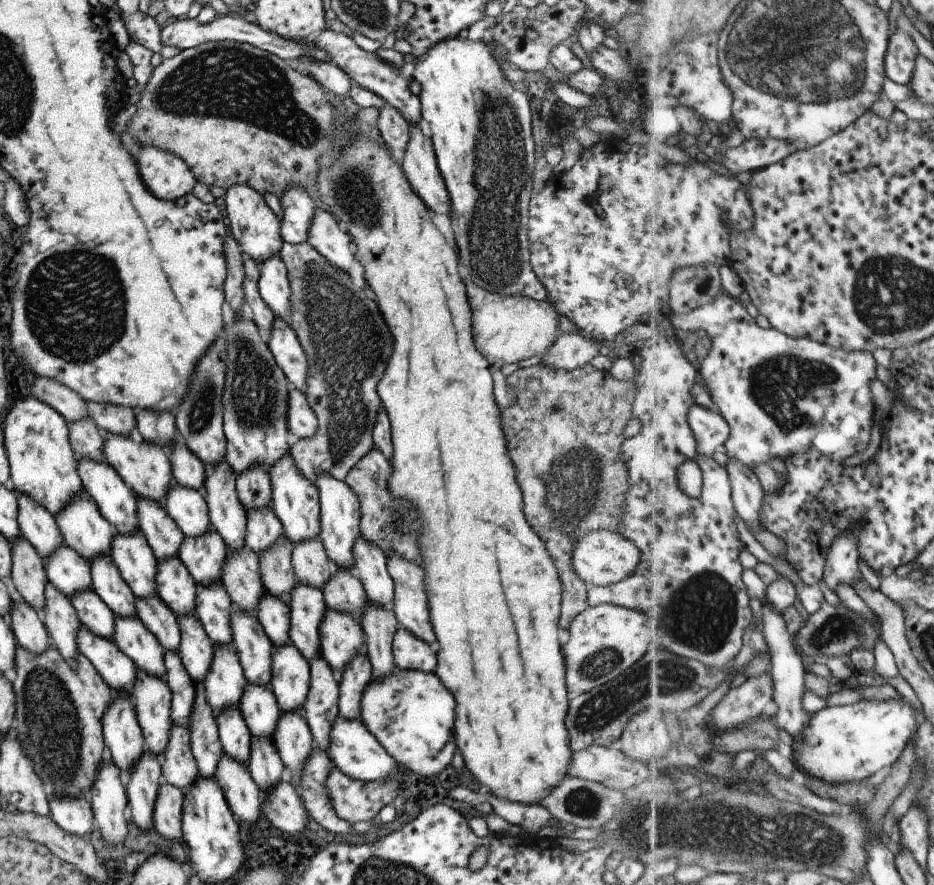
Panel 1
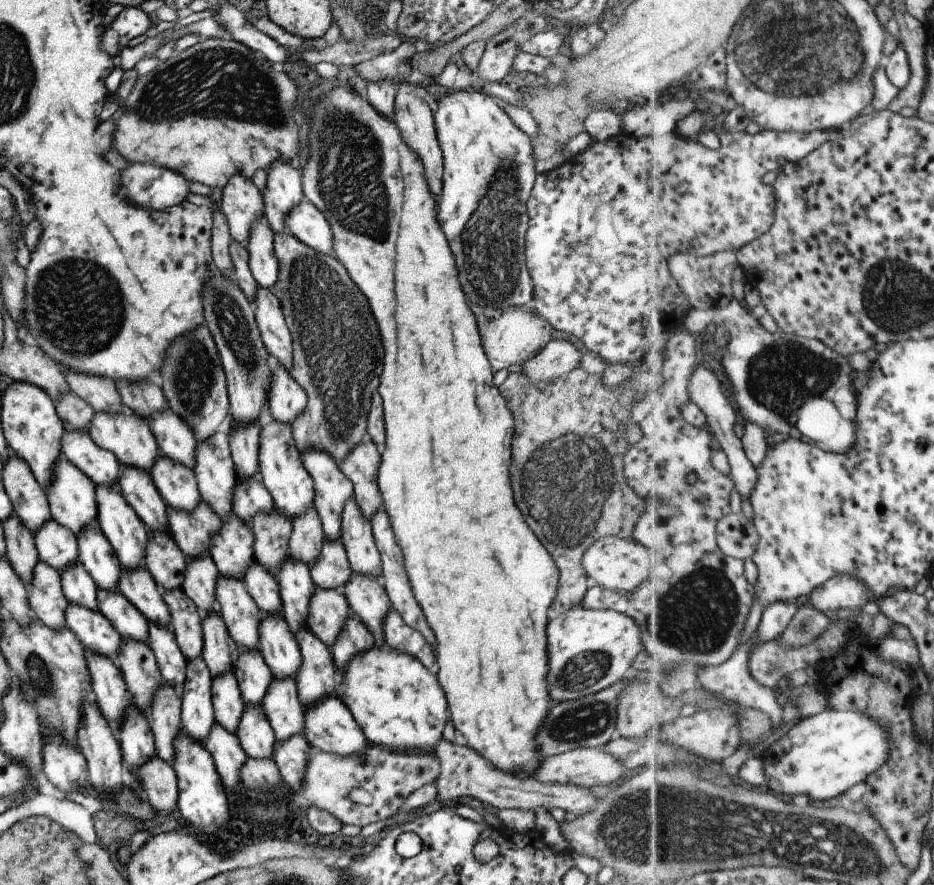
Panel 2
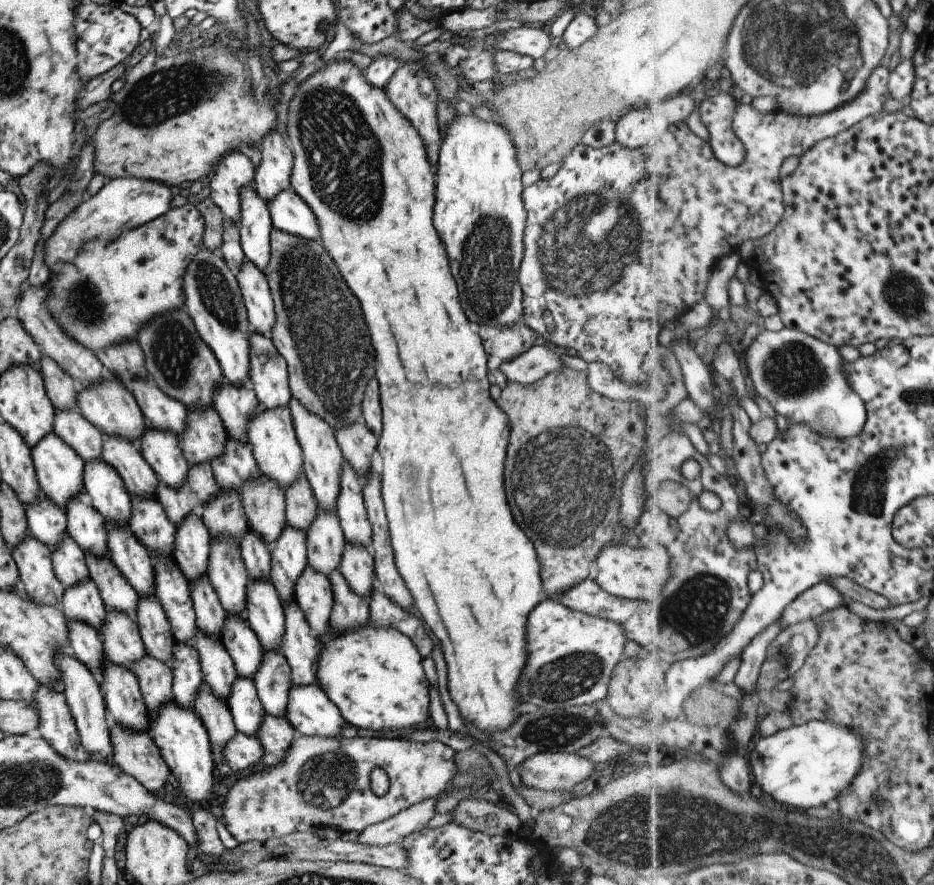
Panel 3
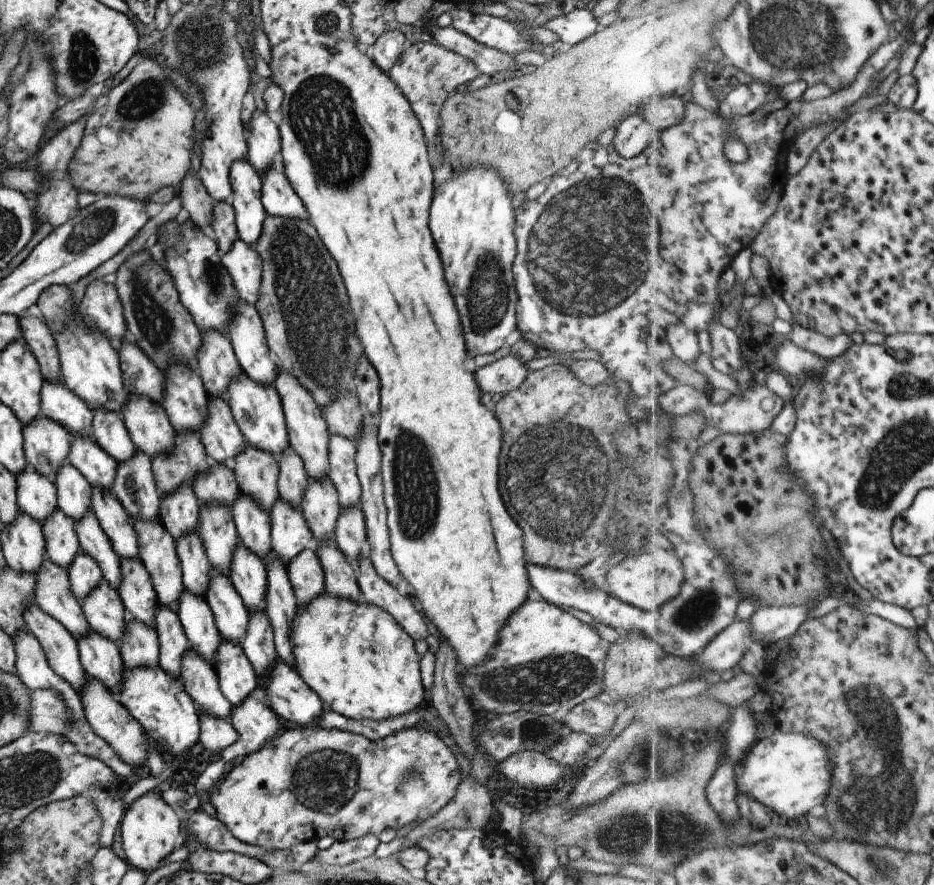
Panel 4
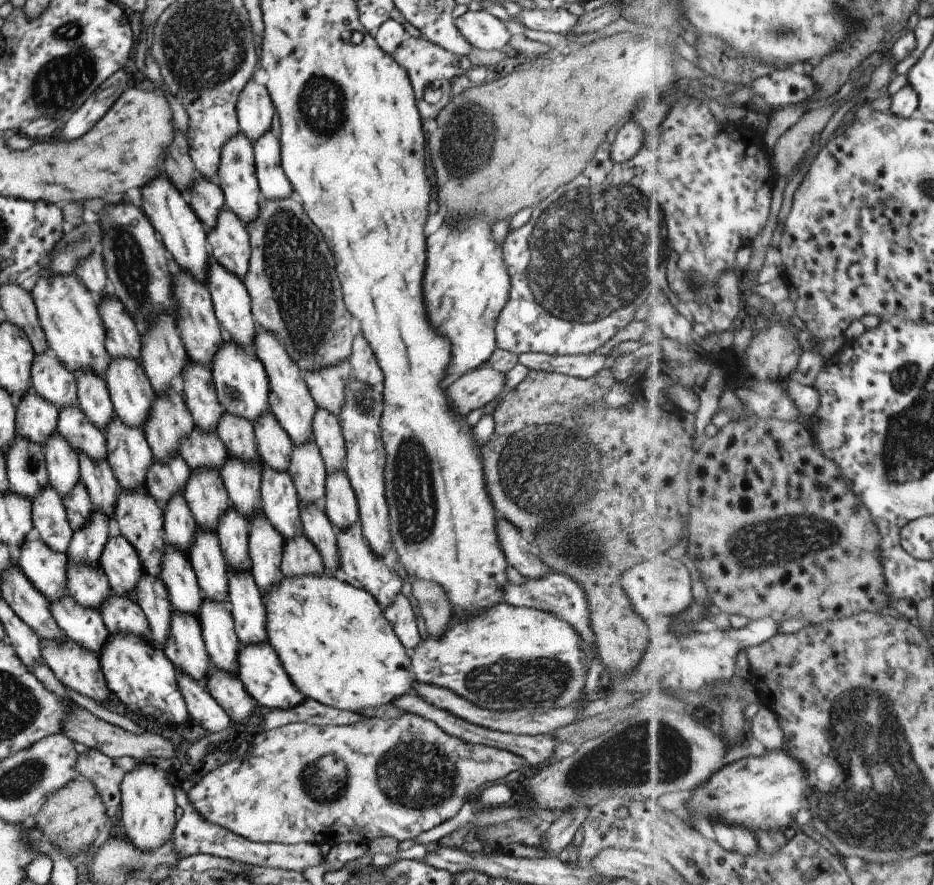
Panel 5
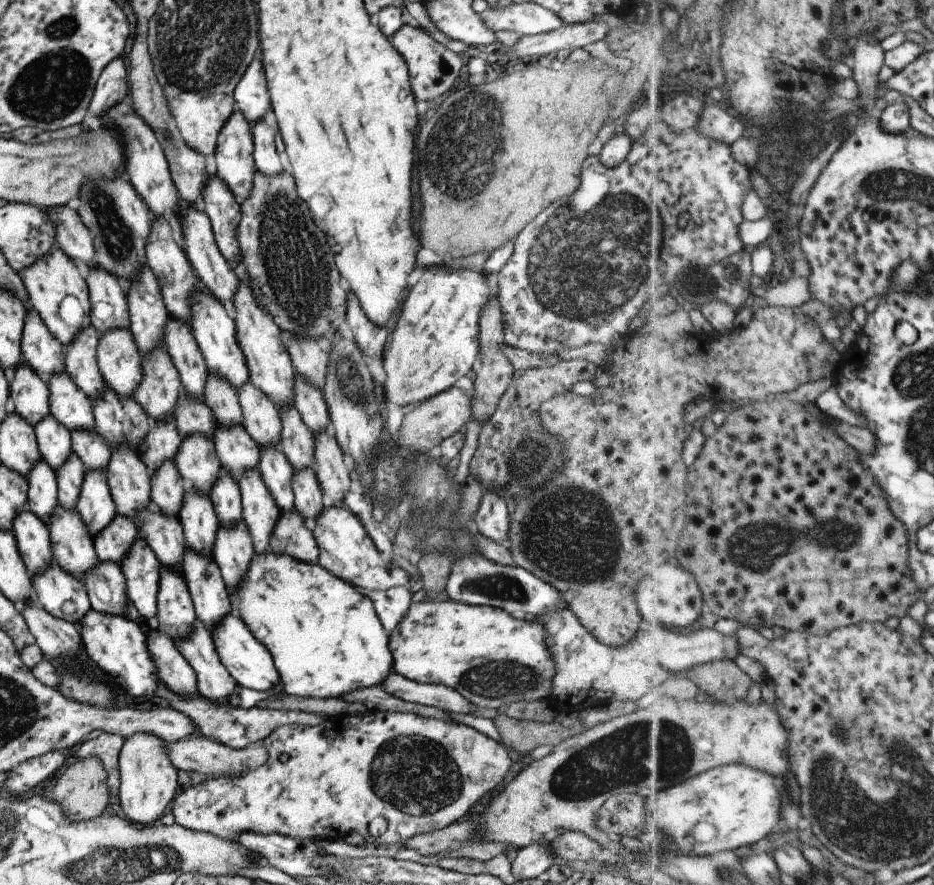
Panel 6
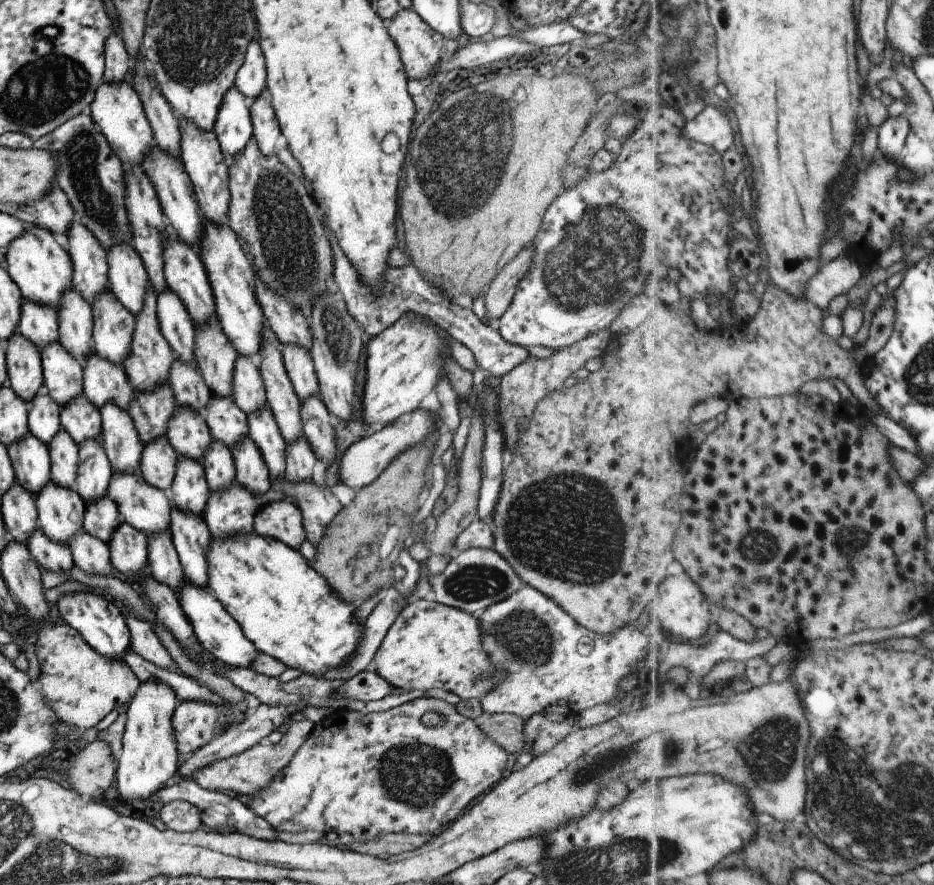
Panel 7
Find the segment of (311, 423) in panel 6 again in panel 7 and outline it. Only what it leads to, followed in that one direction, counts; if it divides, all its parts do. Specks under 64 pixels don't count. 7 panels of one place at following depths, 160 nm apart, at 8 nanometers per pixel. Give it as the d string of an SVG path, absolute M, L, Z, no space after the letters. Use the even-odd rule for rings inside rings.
M282 344L282 361L299 402L318 392L318 380L308 350L296 344Z

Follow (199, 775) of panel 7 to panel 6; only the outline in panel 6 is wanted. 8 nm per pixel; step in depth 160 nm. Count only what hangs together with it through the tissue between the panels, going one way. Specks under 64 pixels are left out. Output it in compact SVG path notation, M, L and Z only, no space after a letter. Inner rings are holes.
M207 737L181 739L180 741L166 744L166 753L176 770L199 772L199 774L205 774L208 778L237 776L245 771L259 768L268 759L265 747L261 744L253 744L253 746L243 747L242 749L232 749Z

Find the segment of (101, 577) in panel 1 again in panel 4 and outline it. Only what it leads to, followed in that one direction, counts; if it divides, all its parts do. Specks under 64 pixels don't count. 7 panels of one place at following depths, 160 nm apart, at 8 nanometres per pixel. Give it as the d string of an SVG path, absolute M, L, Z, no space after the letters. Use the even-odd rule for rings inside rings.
M69 462L63 463L52 481L56 488L56 508L73 522L90 509L90 484Z

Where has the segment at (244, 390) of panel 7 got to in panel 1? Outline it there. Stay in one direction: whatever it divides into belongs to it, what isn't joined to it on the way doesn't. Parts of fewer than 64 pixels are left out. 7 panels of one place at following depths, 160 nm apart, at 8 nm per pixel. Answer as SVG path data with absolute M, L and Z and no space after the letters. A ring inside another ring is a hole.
M318 536L295 543L290 552L290 563L297 582L319 590L332 575L331 561Z

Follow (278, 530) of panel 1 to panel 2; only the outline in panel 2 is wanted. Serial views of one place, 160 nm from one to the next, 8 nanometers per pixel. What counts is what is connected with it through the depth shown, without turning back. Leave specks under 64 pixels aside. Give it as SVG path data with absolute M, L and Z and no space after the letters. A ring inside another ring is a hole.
M257 472L250 477L236 478L231 502L232 512L247 524L250 524L253 513L266 513L273 509L272 498L260 481L260 475Z

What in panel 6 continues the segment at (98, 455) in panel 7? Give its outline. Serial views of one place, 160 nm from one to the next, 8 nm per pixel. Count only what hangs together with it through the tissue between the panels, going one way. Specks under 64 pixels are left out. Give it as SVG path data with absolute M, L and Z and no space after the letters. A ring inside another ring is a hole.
M103 469L84 470L75 508L91 536L109 524L116 512Z

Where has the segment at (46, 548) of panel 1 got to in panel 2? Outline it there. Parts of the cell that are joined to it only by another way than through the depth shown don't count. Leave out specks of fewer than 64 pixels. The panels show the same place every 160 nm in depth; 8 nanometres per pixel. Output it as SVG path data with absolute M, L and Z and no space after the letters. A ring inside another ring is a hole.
M9 454L6 461L2 463L1 476L2 487L12 504L12 512L32 532L32 534L45 522L50 519L48 502L45 490L43 490L32 477L29 465L22 461L21 457Z

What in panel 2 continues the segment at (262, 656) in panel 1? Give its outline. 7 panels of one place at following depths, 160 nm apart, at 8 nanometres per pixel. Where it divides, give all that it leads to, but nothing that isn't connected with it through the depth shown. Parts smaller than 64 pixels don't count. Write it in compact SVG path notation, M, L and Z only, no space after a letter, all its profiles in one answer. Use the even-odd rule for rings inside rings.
M219 575L216 578L214 597L217 613L239 650L257 649L257 625L264 613L247 594L243 581Z

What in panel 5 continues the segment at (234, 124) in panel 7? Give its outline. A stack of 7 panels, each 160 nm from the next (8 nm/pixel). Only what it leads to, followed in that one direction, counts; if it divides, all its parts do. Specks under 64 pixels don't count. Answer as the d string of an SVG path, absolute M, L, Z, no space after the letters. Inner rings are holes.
M241 131L235 133L221 146L220 161L214 179L221 189L224 206L231 209L243 224L247 224L256 217L258 200L261 196L253 155L250 140Z

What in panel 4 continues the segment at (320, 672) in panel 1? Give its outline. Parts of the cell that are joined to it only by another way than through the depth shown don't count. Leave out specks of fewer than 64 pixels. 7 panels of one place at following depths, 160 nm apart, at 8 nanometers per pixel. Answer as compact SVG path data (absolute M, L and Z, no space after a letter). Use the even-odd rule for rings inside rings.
M271 552L263 558L265 567L265 596L263 611L270 622L276 656L294 668L292 645L289 642L291 619L298 605L293 594L286 566Z

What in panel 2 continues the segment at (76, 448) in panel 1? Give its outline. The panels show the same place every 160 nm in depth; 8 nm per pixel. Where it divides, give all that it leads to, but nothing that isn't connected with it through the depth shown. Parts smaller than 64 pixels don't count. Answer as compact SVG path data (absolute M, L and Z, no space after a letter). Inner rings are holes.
M71 391L63 393L55 402L54 409L64 423L64 430L86 431L94 410L76 394Z

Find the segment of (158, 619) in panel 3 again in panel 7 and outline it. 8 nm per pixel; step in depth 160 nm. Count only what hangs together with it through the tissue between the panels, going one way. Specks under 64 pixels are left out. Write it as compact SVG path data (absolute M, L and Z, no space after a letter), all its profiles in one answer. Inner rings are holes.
M103 495L85 504L82 512L82 528L91 536L99 537L105 544L117 525L121 523L115 503Z

